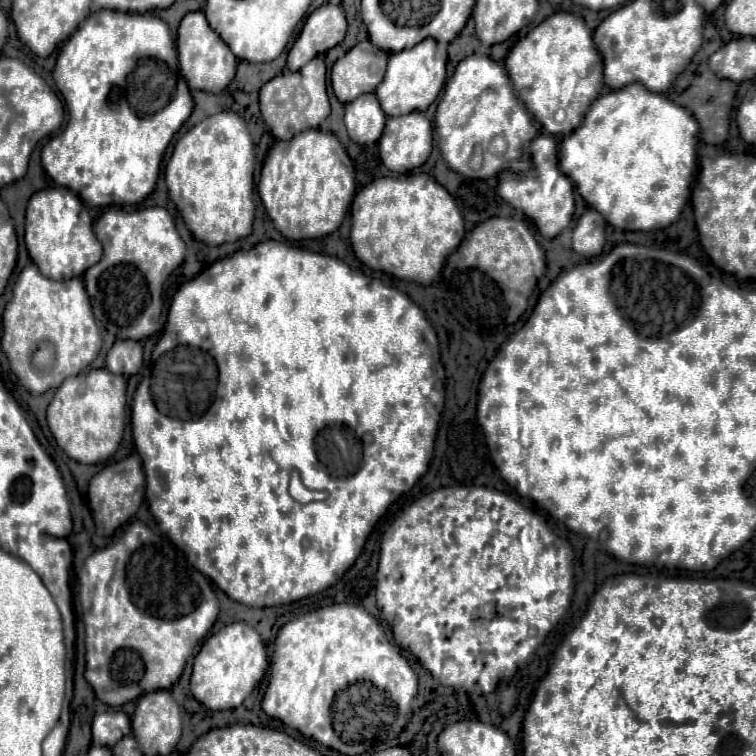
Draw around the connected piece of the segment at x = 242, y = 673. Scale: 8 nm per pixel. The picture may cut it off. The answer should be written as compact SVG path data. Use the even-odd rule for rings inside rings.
M230 623L222 627L216 635L208 637L202 645L200 653L194 659L194 671L190 679L192 695L208 709L236 709L244 703L244 699L254 691L258 681L264 677L268 667L266 647L248 623Z

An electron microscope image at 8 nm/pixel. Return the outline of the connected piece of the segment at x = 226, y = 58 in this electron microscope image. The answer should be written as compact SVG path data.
M202 11L188 13L178 29L178 59L180 71L188 81L190 89L200 89L206 93L222 93L236 75L238 59L232 55L230 47L220 39L220 35L208 25Z

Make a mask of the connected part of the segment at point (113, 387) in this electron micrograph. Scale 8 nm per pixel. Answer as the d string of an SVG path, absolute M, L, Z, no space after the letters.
M92 369L68 377L56 391L46 419L60 449L80 463L104 463L110 459L124 431L126 409L126 377L114 375L108 369Z

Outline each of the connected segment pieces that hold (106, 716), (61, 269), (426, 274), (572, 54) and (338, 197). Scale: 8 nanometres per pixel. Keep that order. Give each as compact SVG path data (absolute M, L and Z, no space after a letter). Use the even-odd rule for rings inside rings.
M104 711L92 721L92 743L114 747L122 737L130 735L130 717L124 711Z
M66 187L42 189L32 195L26 209L26 247L32 261L48 279L80 277L100 261L102 247L92 231L92 217L80 197Z
M409 173L395 177L380 177L360 189L352 203L352 249L356 257L376 269L390 273L398 279L414 281L418 285L430 285L442 271L446 257L460 245L464 237L464 219L456 207L452 195L426 173Z
M554 13L520 39L506 57L506 69L534 119L550 133L572 133L602 89L602 57L586 21L574 13Z
M308 129L290 141L276 143L264 161L258 183L258 195L266 207L266 213L274 221L274 227L288 239L318 239L334 233L352 203L354 189L354 165L344 145L338 141L336 135L324 133L320 129Z

